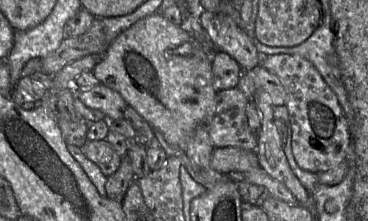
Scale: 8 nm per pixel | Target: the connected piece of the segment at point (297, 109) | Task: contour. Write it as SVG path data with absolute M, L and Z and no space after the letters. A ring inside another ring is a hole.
M293 54L264 56L259 65L276 75L287 93L291 150L297 165L307 172L320 174L348 159L351 151L349 123L336 94L316 68L305 58Z

